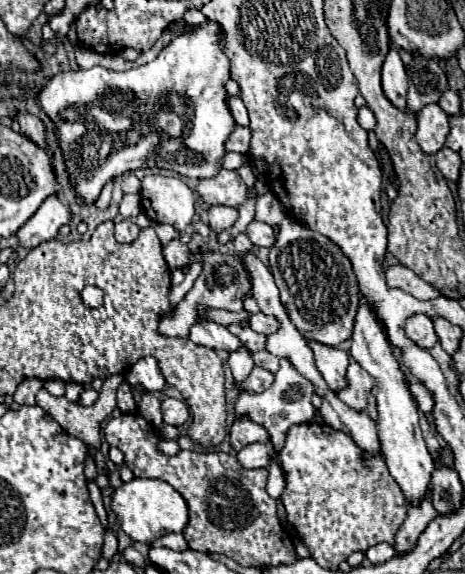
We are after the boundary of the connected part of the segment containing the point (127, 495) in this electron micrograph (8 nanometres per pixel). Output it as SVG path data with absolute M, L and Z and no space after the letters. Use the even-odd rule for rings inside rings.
M132 479L112 493L112 511L116 513L124 533L132 541L152 543L166 533L182 533L188 525L188 505L184 497L166 481L160 479Z

